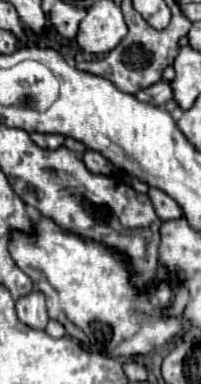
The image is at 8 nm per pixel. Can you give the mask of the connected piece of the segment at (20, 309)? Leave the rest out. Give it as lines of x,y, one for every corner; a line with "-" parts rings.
31,291
31,295
17,299
17,317
33,329
45,329
49,317
45,307
45,295
41,291

